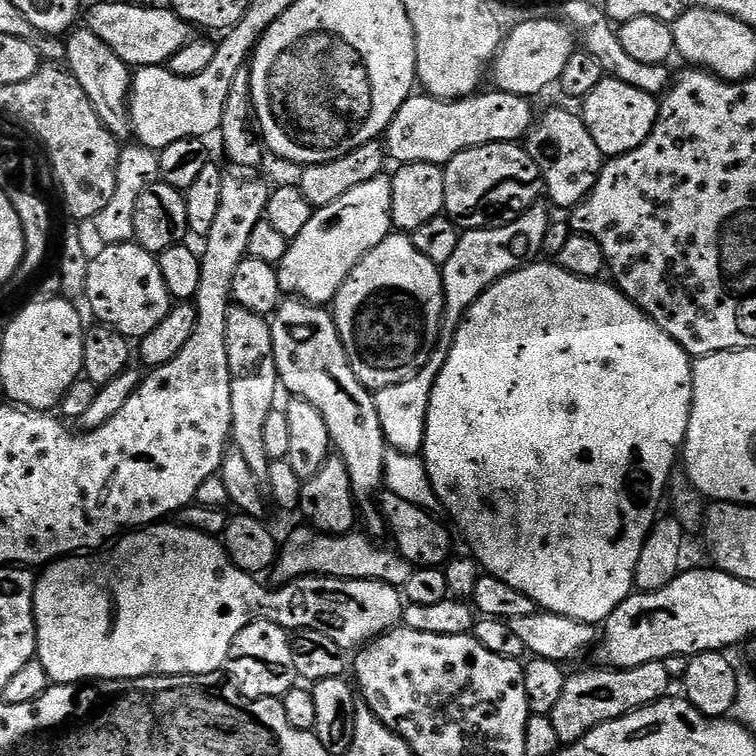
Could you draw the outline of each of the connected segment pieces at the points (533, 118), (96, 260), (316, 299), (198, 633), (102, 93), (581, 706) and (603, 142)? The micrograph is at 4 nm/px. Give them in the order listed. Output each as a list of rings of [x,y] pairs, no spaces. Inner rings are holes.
[[[481,91],[479,94],[465,96],[462,100],[438,100],[427,94],[409,96],[398,114],[394,114],[382,137],[387,155],[391,159],[393,156],[397,165],[443,166],[450,158],[462,154],[462,150],[487,144],[515,144],[523,141],[538,119],[538,112],[532,109],[533,101],[518,94],[491,91]]]
[[[135,242],[109,244],[100,248],[101,252],[91,257],[86,274],[84,300],[92,307],[99,323],[113,328],[129,338],[139,338],[150,334],[162,318],[174,307],[172,295],[162,282],[159,259]]]
[[[382,174],[378,178],[370,178],[370,182],[362,182],[362,186],[354,186],[354,190],[342,194],[338,202],[330,202],[330,206],[315,209],[302,234],[298,234],[298,238],[289,243],[286,254],[278,265],[281,293],[291,294],[309,304],[331,305],[354,266],[358,266],[358,262],[366,258],[366,254],[370,254],[370,250],[374,250],[378,242],[392,235],[393,231],[391,175]]]
[[[157,522],[139,530],[129,531],[127,534],[121,535],[111,547],[104,551],[92,555],[73,554],[47,565],[39,573],[36,581],[36,593],[32,599],[32,606],[36,614],[36,659],[42,662],[42,666],[46,666],[46,674],[52,684],[79,684],[98,680],[137,680],[143,676],[209,676],[212,672],[220,672],[227,665],[230,646],[234,642],[234,638],[238,638],[238,630],[242,630],[253,620],[261,618],[271,618],[289,630],[302,628],[318,630],[318,634],[326,634],[326,638],[334,638],[334,642],[338,642],[338,646],[342,646],[346,650],[356,650],[367,644],[369,640],[391,632],[401,623],[404,614],[405,601],[402,599],[401,589],[383,584],[381,580],[336,580],[332,576],[302,576],[299,580],[293,580],[276,590],[280,592],[267,592],[256,581],[259,579],[253,573],[238,570],[238,566],[232,564],[227,550],[224,549],[223,543],[217,537],[207,536],[198,530],[190,530],[175,522]]]
[[[87,28],[73,29],[67,35],[66,61],[67,71],[86,90],[86,98],[90,98],[90,106],[98,110],[98,118],[107,126],[117,138],[131,137],[133,135],[132,121],[128,119],[128,95],[132,89],[133,69],[96,34]]]
[[[661,661],[646,662],[637,668],[603,671],[576,673],[573,671],[569,675],[551,714],[554,731],[557,732],[561,745],[567,746],[578,742],[590,730],[636,712],[647,704],[653,704],[655,700],[665,699],[669,695],[670,677],[666,674],[666,666]]]
[[[611,78],[600,80],[598,86],[594,86],[594,90],[584,97],[582,107],[586,130],[590,130],[590,138],[594,138],[598,150],[606,158],[638,150],[638,146],[650,138],[660,109],[657,97],[646,94],[646,90],[626,86],[626,82]]]

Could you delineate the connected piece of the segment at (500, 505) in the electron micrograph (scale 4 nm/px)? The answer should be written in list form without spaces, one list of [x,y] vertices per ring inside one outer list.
[[[533,262],[527,268],[519,268],[517,272],[512,272],[509,276],[503,276],[501,280],[494,282],[494,286],[490,286],[490,290],[486,290],[486,294],[482,294],[482,298],[478,298],[478,302],[474,302],[474,306],[470,306],[470,310],[464,316],[459,330],[456,331],[454,346],[450,346],[450,354],[446,358],[438,378],[432,383],[422,459],[428,471],[432,488],[436,492],[436,497],[440,500],[441,509],[445,513],[448,511],[452,515],[453,522],[464,531],[464,536],[468,539],[469,546],[472,547],[470,549],[471,555],[475,557],[485,573],[502,578],[502,582],[510,582],[510,586],[514,586],[514,590],[522,590],[522,594],[526,594],[526,598],[530,598],[535,602],[537,609],[553,612],[554,614],[562,614],[566,618],[574,618],[578,622],[600,626],[607,621],[608,615],[627,596],[633,595],[638,554],[642,554],[642,546],[650,534],[652,525],[656,523],[661,515],[660,503],[663,500],[665,503],[666,493],[670,488],[670,481],[676,472],[674,470],[678,468],[678,457],[684,447],[686,430],[688,429],[690,414],[692,413],[692,365],[694,360],[686,350],[682,350],[682,346],[678,346],[678,342],[674,342],[674,338],[670,338],[670,334],[666,334],[666,330],[662,330],[653,320],[648,319],[644,311],[629,296],[625,296],[616,287],[615,283],[603,285],[602,282],[598,282],[596,279],[587,280],[581,276],[570,274],[566,270],[562,270],[559,264],[555,262],[540,263]]]

